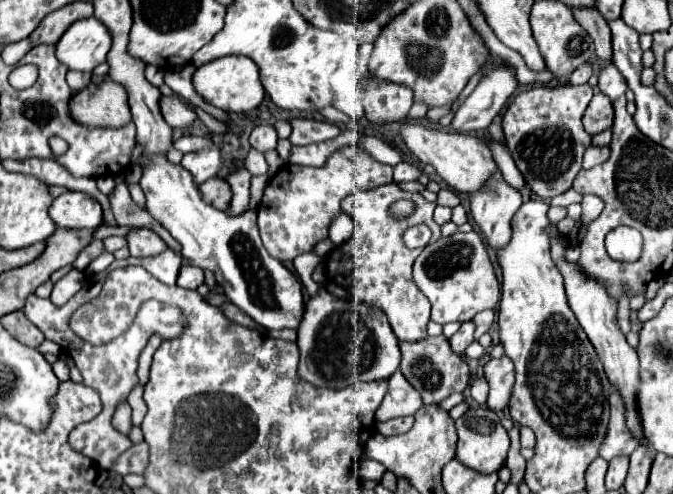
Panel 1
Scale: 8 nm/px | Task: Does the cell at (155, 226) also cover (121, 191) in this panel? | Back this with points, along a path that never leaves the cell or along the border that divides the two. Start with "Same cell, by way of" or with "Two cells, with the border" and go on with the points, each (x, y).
Same cell, by way of (134, 208)

